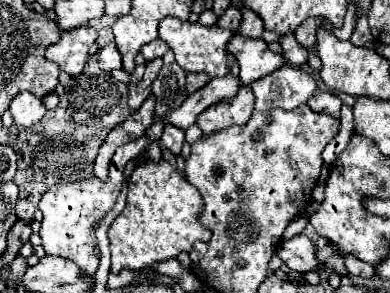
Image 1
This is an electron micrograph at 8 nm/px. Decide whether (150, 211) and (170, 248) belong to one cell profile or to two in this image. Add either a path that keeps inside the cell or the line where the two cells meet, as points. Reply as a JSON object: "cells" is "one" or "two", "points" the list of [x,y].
{"cells":"one","points":[[162,227]]}

